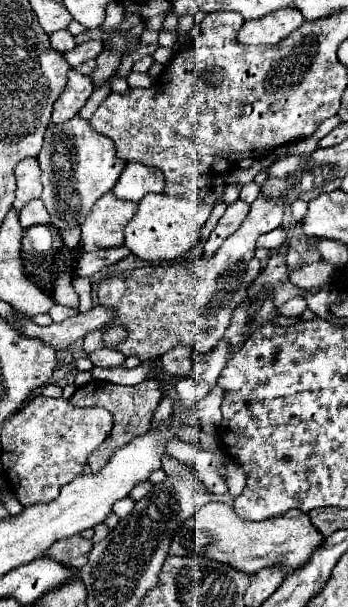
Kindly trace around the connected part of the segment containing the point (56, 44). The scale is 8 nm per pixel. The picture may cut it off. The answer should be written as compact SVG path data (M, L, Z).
M67 30L53 32L49 36L49 40L51 40L51 48L57 50L57 52L61 52L61 54L65 54L65 52L69 52L69 50L75 48L75 38Z

